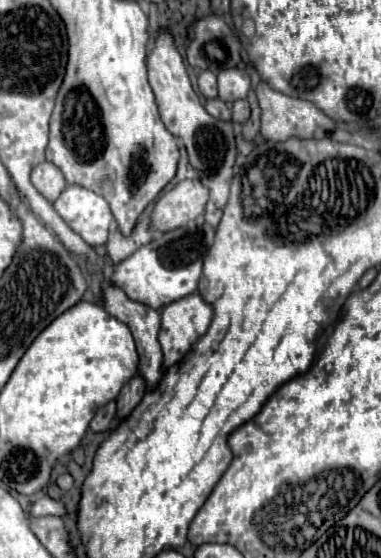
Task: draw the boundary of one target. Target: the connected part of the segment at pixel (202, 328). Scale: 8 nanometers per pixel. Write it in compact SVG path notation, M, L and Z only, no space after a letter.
M198 293L182 297L162 311L160 345L164 353L162 371L186 357L192 345L208 331L212 321L212 307L202 301Z

